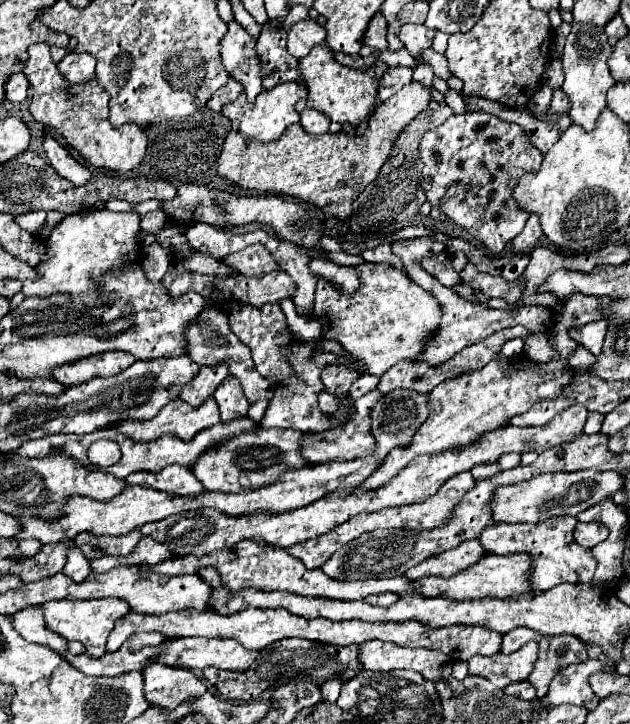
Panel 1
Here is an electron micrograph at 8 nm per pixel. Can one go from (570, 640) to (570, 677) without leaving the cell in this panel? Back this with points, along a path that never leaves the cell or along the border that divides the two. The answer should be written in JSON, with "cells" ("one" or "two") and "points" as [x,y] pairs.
{"cells":"two","points":[[537,700],[546,695],[552,679],[559,672],[562,672],[562,669],[581,663],[589,658]]}

